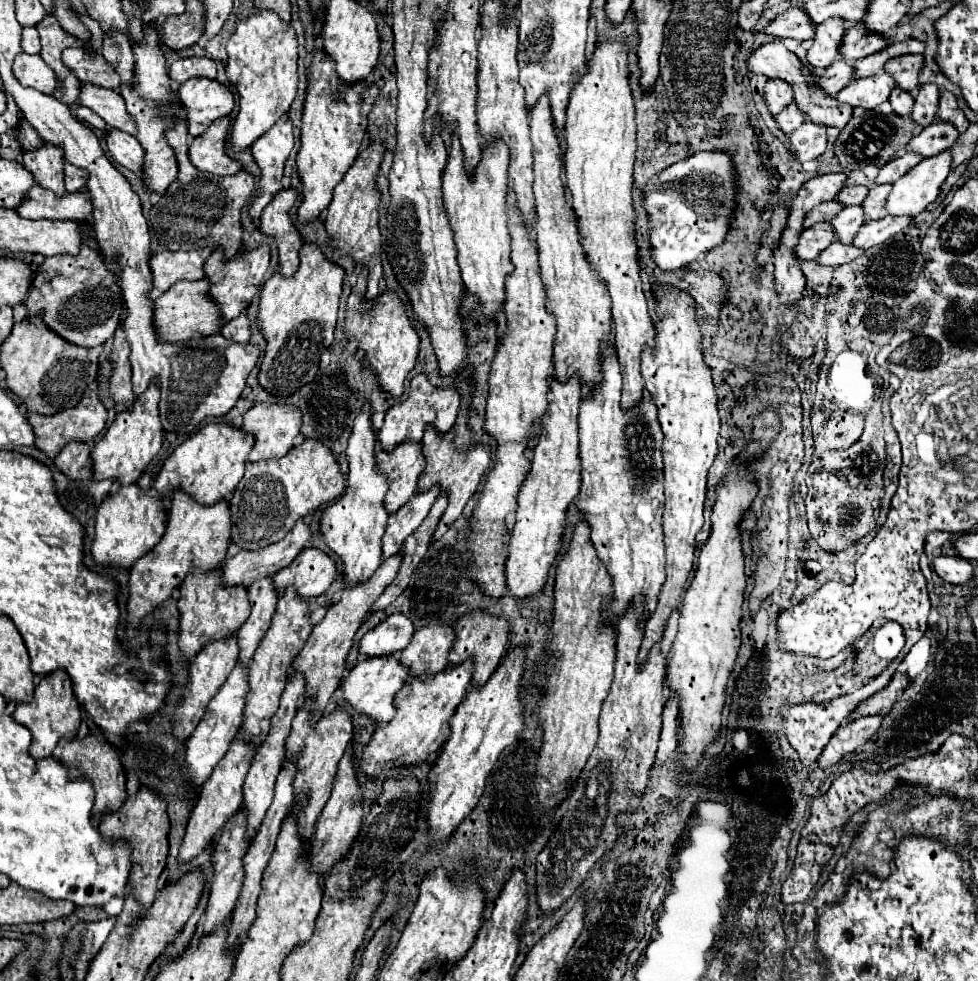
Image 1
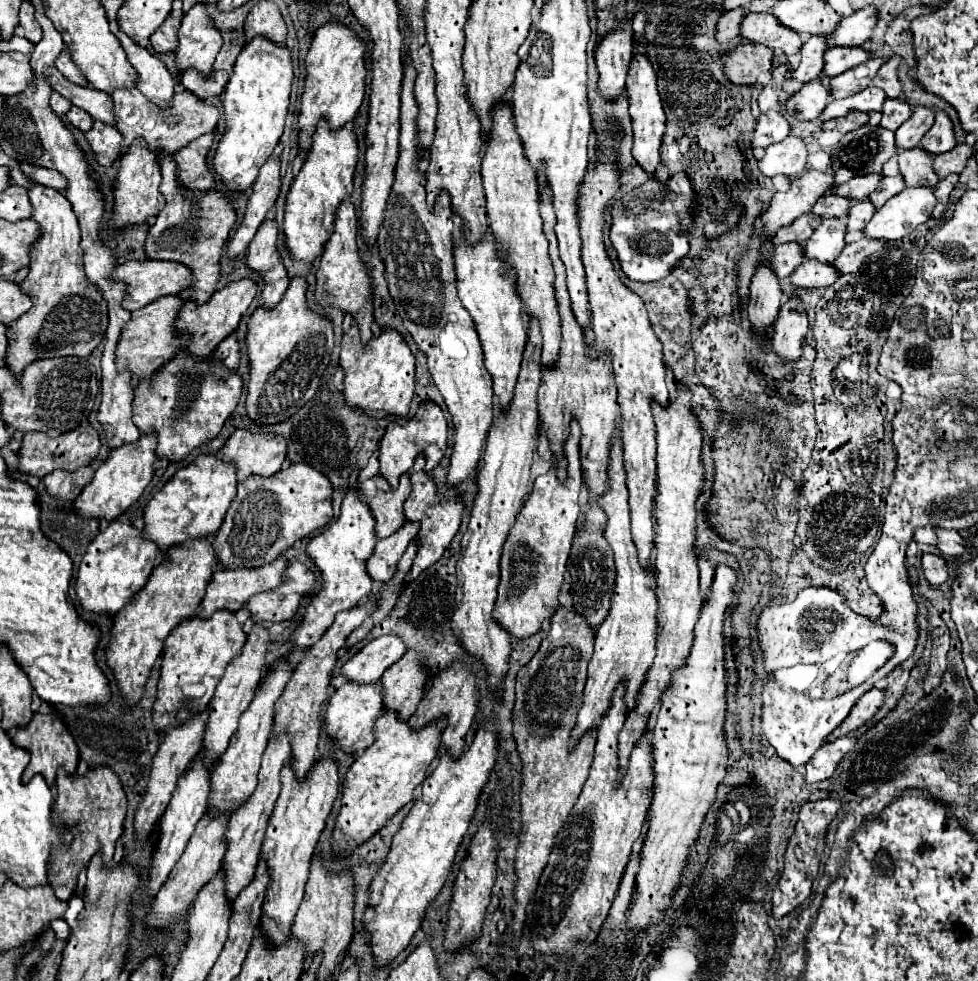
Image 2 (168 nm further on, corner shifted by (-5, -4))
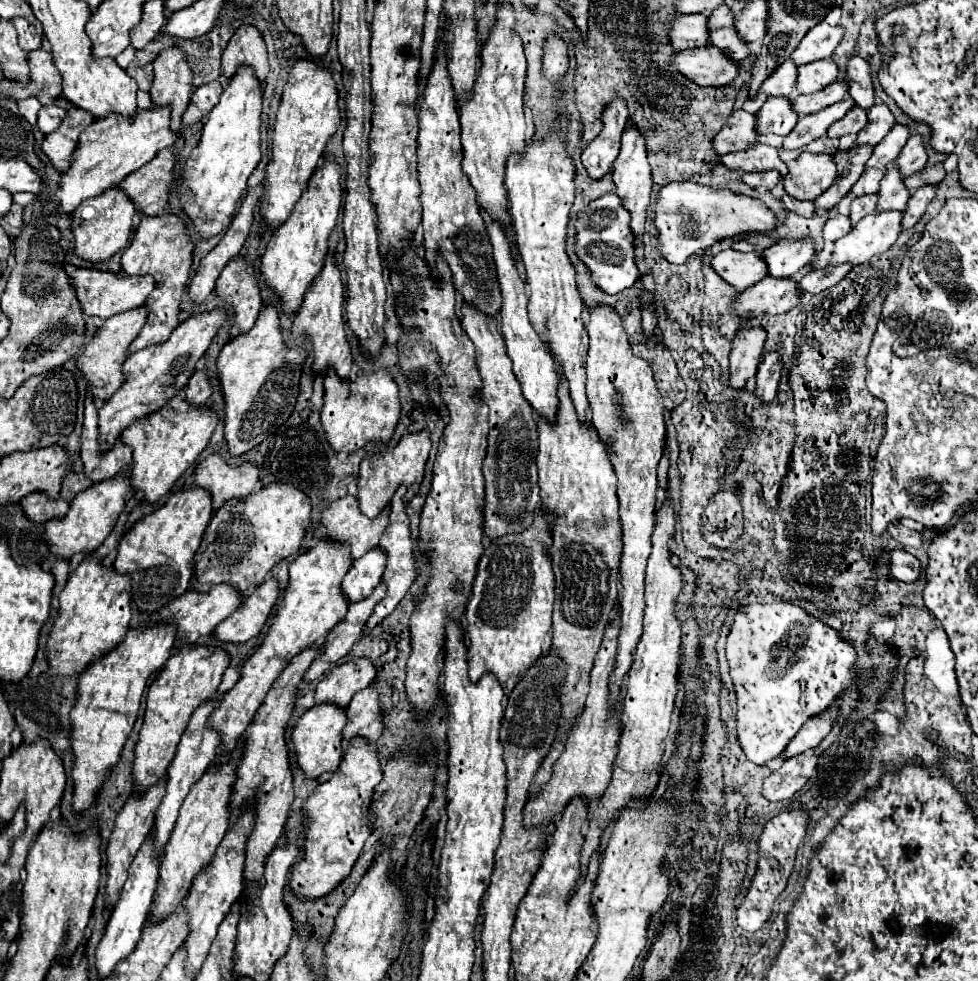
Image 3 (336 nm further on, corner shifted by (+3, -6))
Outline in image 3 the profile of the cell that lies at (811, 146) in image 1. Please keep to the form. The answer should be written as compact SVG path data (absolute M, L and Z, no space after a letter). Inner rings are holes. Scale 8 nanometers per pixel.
M769 169L769 171L751 171L743 175L743 181L749 187L767 187L773 189L779 181L781 181L781 173L777 169Z

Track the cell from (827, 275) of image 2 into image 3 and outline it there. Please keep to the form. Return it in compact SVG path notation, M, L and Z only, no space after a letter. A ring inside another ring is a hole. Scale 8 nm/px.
M765 277L761 283L745 289L737 303L735 313L739 317L745 315L779 315L801 303L799 283L791 277Z

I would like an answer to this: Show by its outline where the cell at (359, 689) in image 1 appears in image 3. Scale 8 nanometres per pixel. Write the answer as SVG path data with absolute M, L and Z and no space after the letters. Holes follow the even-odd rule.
M337 703L315 705L297 721L297 725L293 729L293 743L295 743L299 765L309 777L327 781L333 775L333 771L337 771L337 767L341 765L341 759L343 759L345 723L347 723L345 707L341 707Z

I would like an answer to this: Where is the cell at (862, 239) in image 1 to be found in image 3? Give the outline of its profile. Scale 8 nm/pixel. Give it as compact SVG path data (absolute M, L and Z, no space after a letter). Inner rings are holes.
M841 263L837 267L821 267L821 269L811 269L801 281L799 281L799 287L803 293L809 293L809 295L817 295L819 291L825 291L825 289L831 289L833 285L837 285L849 271L853 269L853 265L849 263Z

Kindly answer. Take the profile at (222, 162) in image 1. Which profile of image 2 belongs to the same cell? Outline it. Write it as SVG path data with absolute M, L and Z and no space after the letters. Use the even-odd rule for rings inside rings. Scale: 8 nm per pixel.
M205 133L203 137L191 141L187 147L173 155L177 163L177 183L189 191L207 191L213 187L213 173L207 167L207 151L213 143L213 133Z

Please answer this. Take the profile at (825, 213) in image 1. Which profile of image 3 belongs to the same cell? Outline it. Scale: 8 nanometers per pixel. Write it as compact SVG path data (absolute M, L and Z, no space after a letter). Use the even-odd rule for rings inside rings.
M751 233L747 237L739 237L731 249L737 249L737 251L757 251L757 253L763 253L765 249L769 249L773 243L777 243L777 239L765 235L765 233Z

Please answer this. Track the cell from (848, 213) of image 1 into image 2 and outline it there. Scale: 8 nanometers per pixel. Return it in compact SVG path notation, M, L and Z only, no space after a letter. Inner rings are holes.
M823 219L813 235L801 245L805 259L817 259L829 263L845 247L845 223L843 219Z

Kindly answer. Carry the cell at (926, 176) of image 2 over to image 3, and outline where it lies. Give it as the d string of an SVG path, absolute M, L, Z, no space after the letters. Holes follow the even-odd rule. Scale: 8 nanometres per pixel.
M897 167L889 169L881 181L881 189L879 189L879 205L877 211L885 211L885 209L897 209L903 211L909 203L909 189L903 183L901 171Z

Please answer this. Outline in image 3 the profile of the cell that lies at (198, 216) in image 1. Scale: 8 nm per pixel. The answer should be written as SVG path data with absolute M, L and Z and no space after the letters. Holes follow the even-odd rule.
M163 213L163 215L141 215L141 223L133 235L131 245L125 249L121 257L121 269L127 275L153 275L157 281L157 291L149 295L145 305L149 307L149 319L147 325L141 329L141 335L133 341L133 347L129 353L139 351L141 347L147 347L149 343L161 343L161 339L167 339L173 329L179 325L179 305L183 299L183 293L187 289L187 281L191 277L191 267L193 267L193 241L189 235L187 223L173 215L173 213Z

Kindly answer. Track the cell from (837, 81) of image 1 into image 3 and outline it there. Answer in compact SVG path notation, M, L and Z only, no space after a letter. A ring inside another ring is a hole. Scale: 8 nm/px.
M769 97L761 111L757 113L757 131L759 135L775 133L789 135L799 121L799 113L793 109L789 97Z

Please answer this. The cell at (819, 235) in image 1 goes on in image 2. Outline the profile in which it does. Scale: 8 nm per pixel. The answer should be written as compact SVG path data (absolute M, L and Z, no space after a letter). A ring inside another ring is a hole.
M785 243L775 247L775 251L769 255L767 265L773 269L773 273L783 279L789 277L801 263L805 261L803 249L799 243Z

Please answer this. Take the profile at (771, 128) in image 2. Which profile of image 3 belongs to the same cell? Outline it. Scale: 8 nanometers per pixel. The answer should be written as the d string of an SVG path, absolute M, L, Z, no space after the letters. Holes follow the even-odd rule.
M733 111L725 127L713 139L713 147L719 155L747 151L757 143L757 137L757 117L747 111Z

